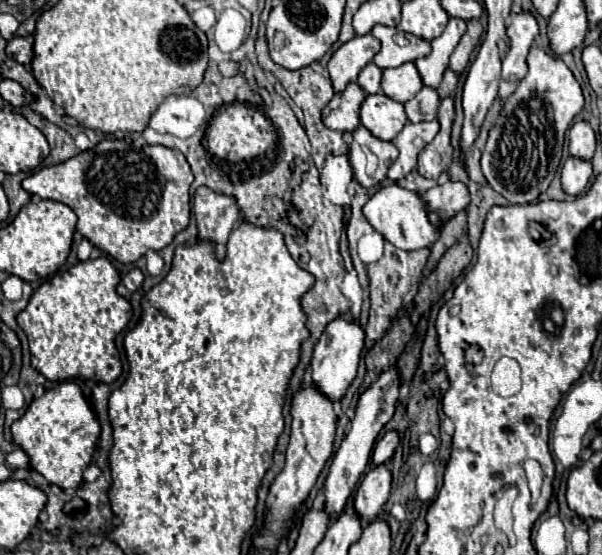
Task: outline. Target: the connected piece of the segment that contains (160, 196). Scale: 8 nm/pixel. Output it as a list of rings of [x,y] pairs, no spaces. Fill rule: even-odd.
[[[103,139],[93,149],[71,157],[65,163],[43,167],[23,179],[23,189],[39,195],[41,199],[53,199],[69,205],[77,215],[77,231],[91,241],[97,249],[105,251],[119,263],[135,263],[147,251],[161,251],[173,241],[173,237],[189,225],[189,187],[193,173],[189,163],[177,149],[163,145],[143,145],[135,149],[127,141]]]

